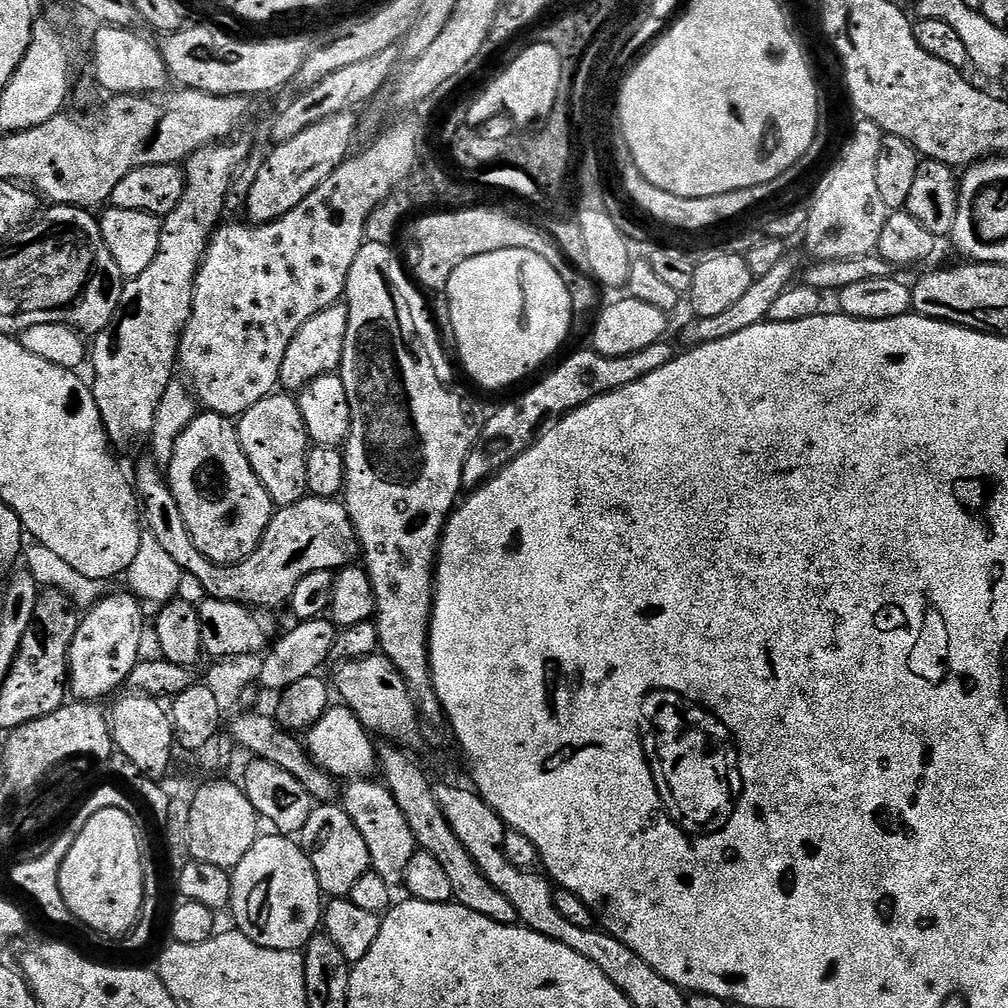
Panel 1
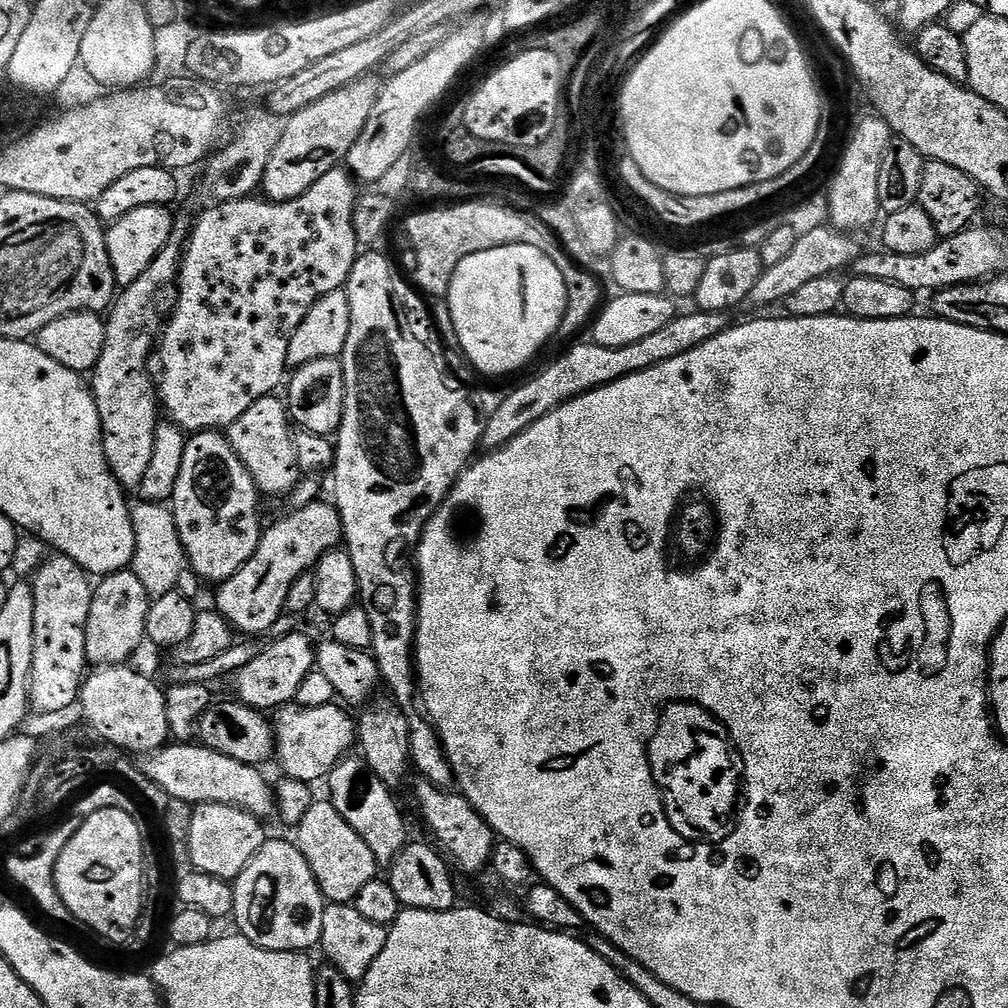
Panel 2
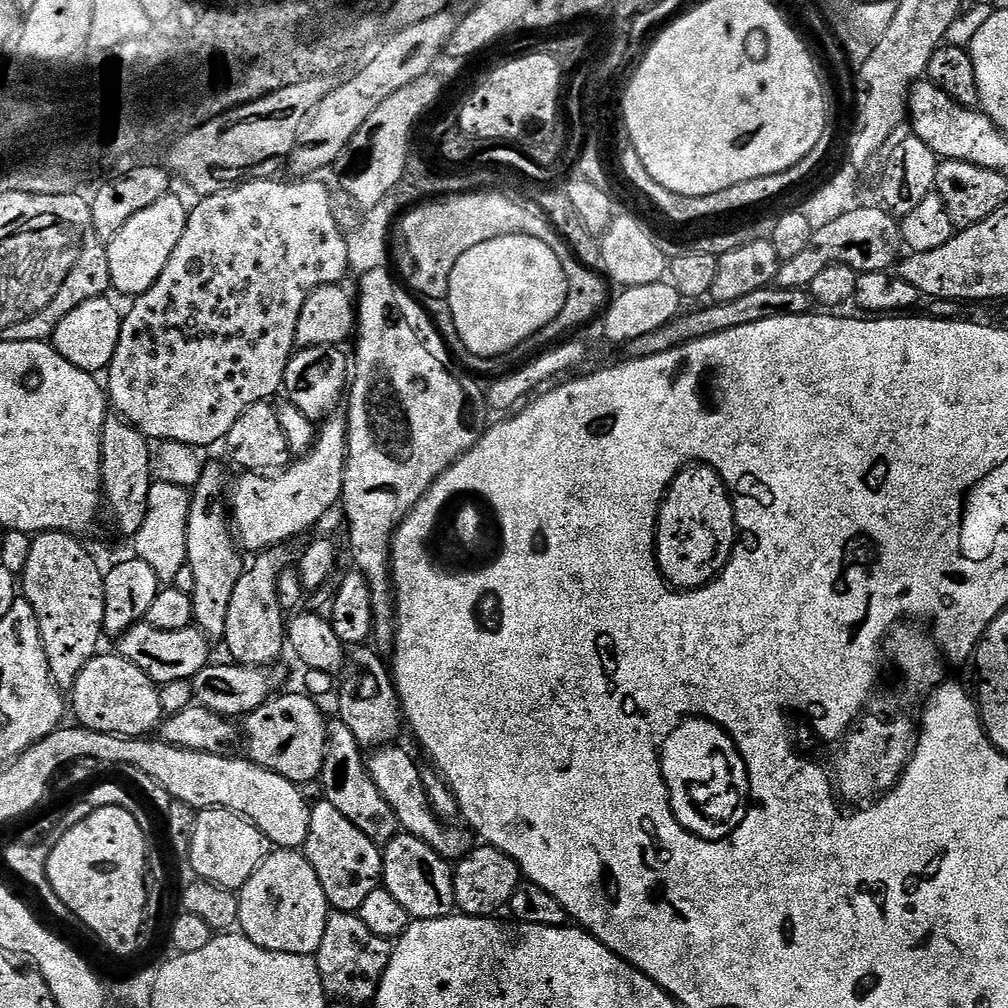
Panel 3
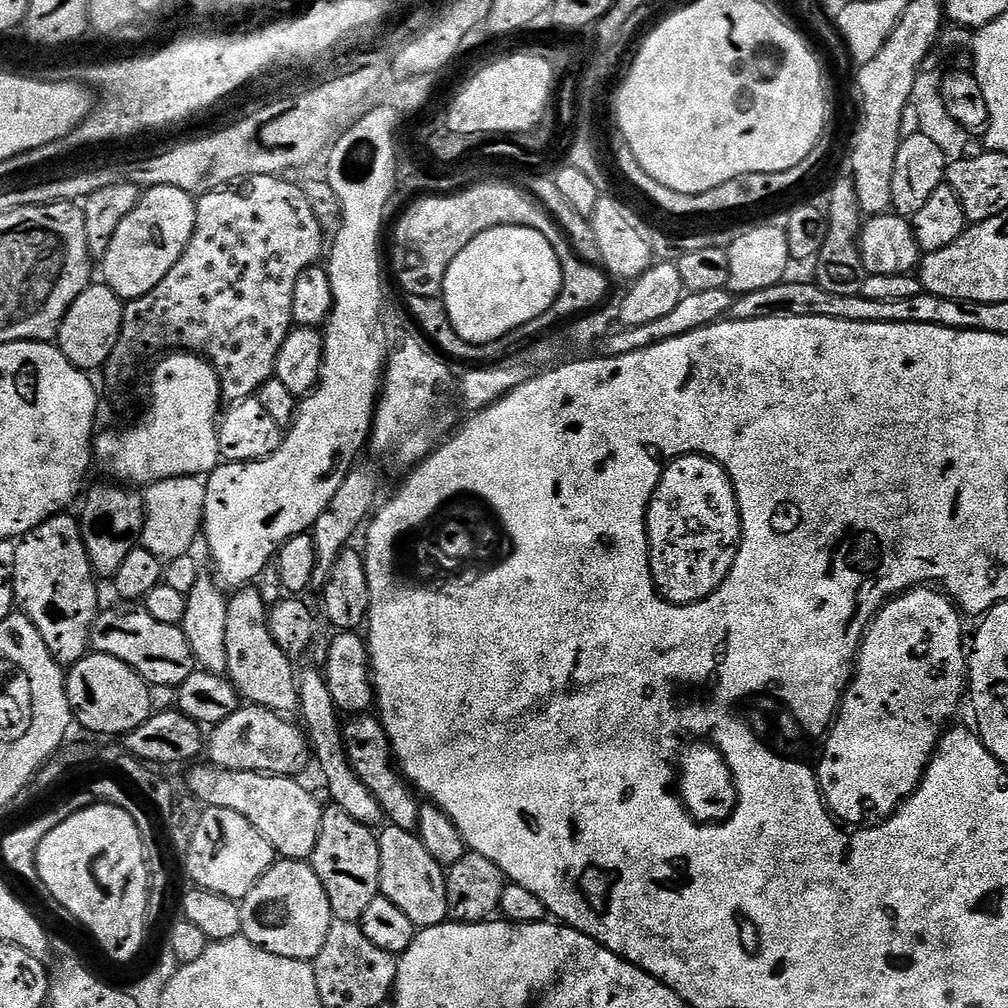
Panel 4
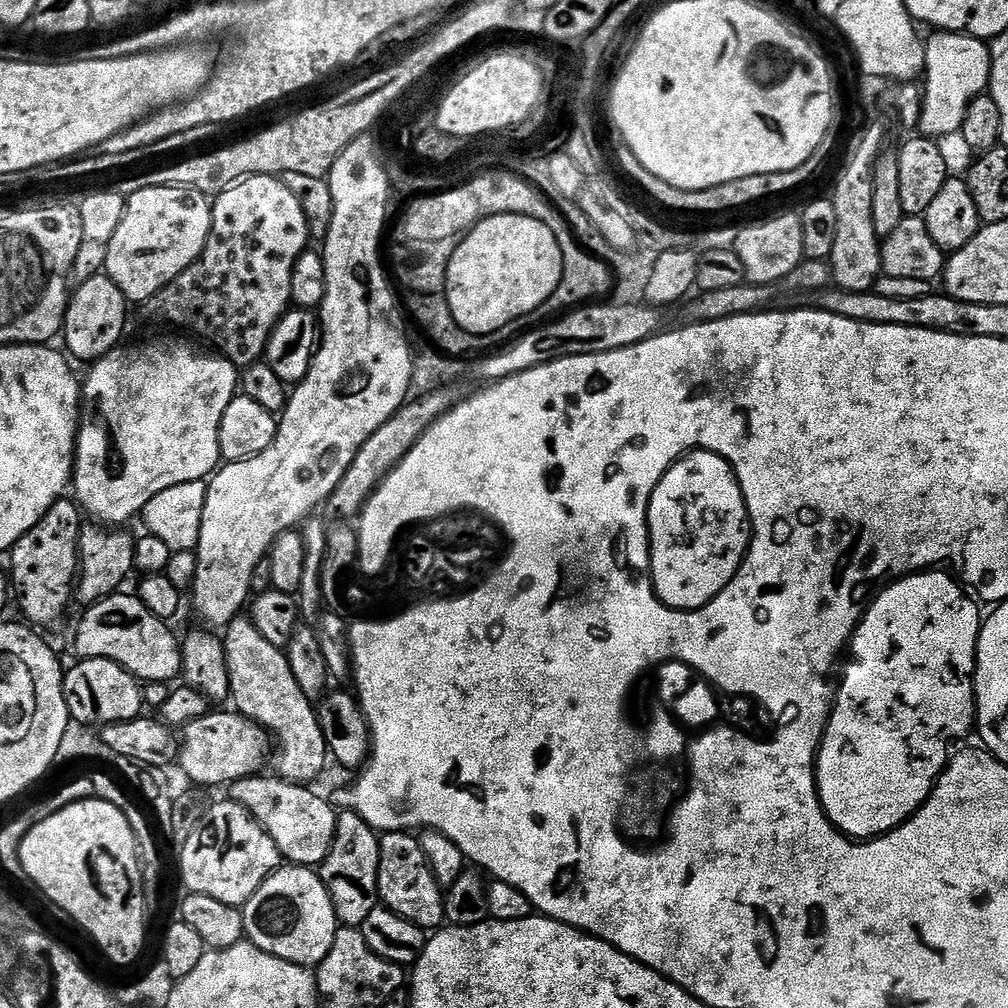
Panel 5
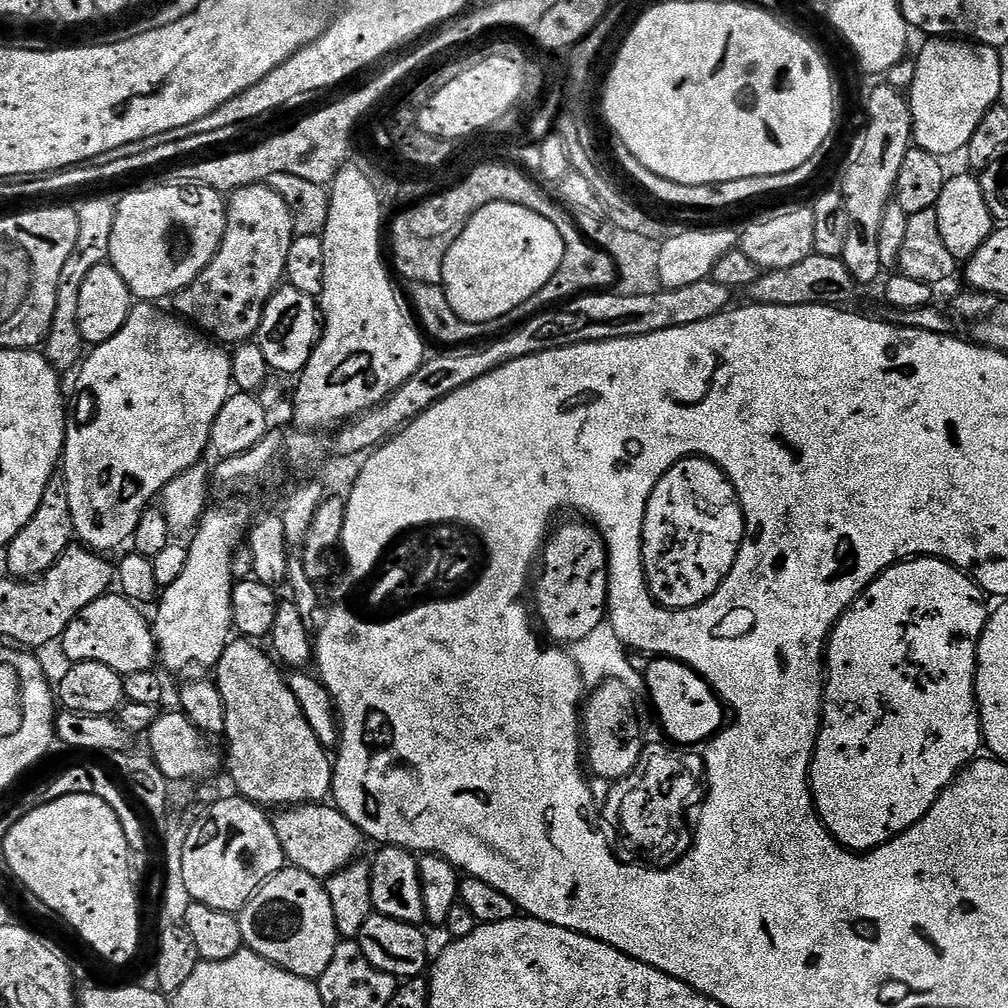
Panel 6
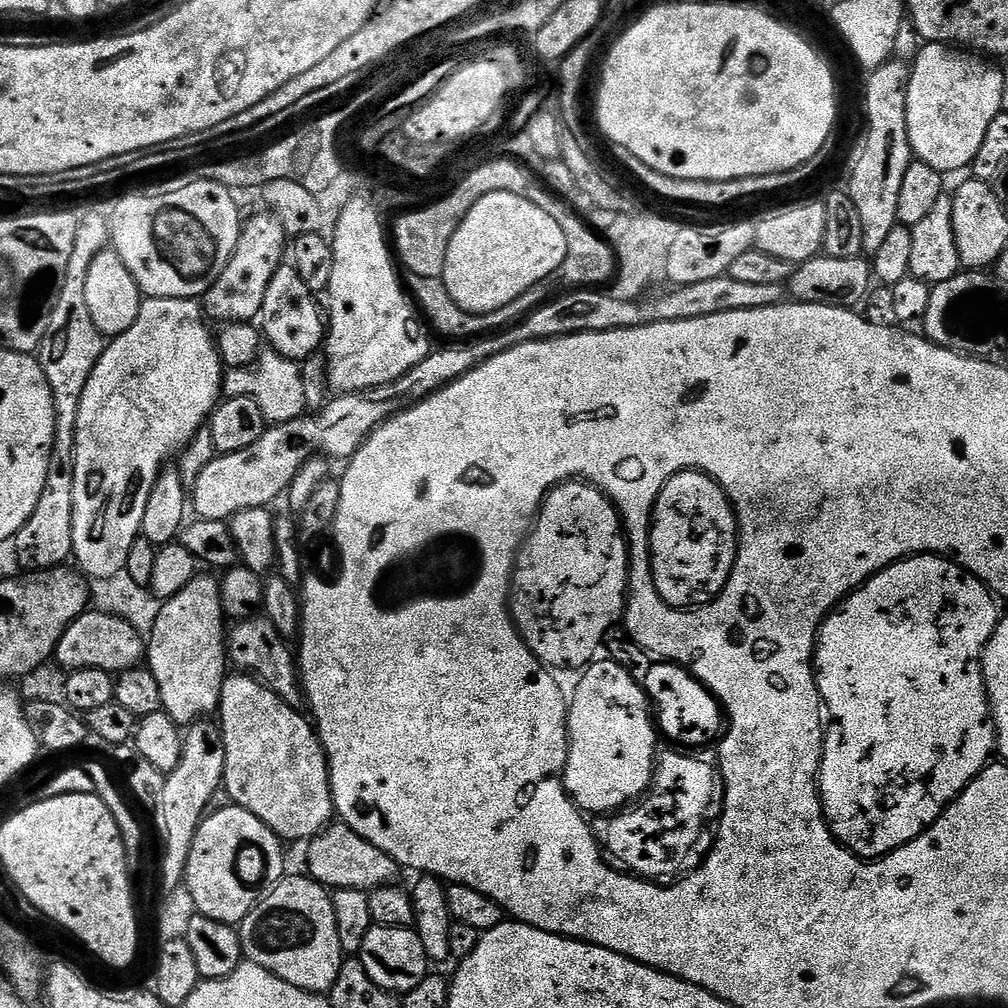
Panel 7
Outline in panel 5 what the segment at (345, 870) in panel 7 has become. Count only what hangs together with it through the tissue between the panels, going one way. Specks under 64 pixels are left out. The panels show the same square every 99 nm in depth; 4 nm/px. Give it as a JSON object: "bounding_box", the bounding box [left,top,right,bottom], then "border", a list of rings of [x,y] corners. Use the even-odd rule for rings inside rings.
{"bounding_box":[230,774,338,869],"border":[[[257,774],[230,785],[230,800],[233,804],[242,805],[258,821],[262,830],[274,838],[274,846],[278,846],[281,857],[289,865],[315,869],[323,864],[334,842],[338,812],[323,795],[315,796],[310,789],[274,774]]]}

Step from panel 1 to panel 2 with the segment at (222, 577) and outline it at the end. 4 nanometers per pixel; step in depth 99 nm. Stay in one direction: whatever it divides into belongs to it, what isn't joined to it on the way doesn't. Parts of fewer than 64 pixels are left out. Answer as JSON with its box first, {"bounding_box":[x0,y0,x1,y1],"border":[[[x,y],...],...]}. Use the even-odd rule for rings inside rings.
{"bounding_box":[215,502,344,638],"border":[[[313,502],[297,507],[292,510],[296,512],[274,521],[269,528],[267,525],[260,533],[258,550],[254,550],[250,562],[246,562],[246,566],[242,566],[242,570],[238,570],[238,574],[234,574],[234,578],[223,580],[215,589],[215,611],[219,612],[224,621],[232,625],[237,633],[245,632],[243,635],[248,638],[262,637],[265,633],[269,633],[274,622],[286,612],[287,596],[296,580],[307,577],[324,555],[328,552],[335,552],[341,547],[344,539],[344,527],[340,521],[340,515],[337,514],[331,503],[320,503]]]}

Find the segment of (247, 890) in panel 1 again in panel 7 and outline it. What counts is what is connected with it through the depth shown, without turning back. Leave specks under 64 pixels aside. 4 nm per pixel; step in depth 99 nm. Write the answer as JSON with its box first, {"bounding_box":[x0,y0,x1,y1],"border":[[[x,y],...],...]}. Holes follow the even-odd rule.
{"bounding_box":[238,874,346,994],"border":[[[301,874],[301,876],[291,876],[292,875],[289,875],[287,878],[281,880],[279,884],[275,885],[267,895],[261,898],[261,900],[252,907],[250,914],[246,914],[246,918],[240,921],[238,931],[240,933],[240,941],[242,942],[242,950],[244,951],[245,957],[247,957],[251,963],[262,966],[266,970],[270,970],[278,978],[290,982],[290,986],[298,986],[307,992],[328,994],[331,993],[334,982],[338,978],[338,970],[344,965],[346,959],[346,953],[340,944],[340,939],[338,938],[338,926],[336,925],[336,919],[334,918],[332,897],[329,889],[325,888],[323,884],[309,878],[307,875]]]}

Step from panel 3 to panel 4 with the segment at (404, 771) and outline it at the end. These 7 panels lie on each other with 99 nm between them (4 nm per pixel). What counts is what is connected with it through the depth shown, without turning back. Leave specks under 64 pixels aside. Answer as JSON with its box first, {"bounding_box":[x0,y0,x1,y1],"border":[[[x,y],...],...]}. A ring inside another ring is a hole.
{"bounding_box":[343,714,421,832],"border":[[[356,714],[352,720],[343,725],[344,753],[348,756],[350,766],[358,774],[358,778],[370,790],[370,794],[384,811],[384,818],[388,824],[398,826],[407,832],[415,832],[418,826],[418,810],[421,801],[412,786],[404,779],[394,763],[392,746],[388,736],[384,733],[384,726],[372,714]]]}

